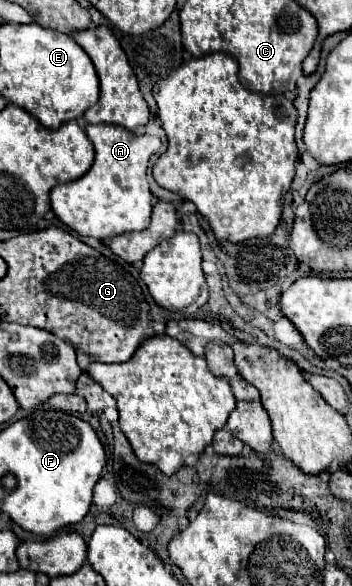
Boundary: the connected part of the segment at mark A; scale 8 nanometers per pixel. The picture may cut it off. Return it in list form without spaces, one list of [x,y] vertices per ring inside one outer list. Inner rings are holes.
[[[89,123],[85,133],[95,147],[95,163],[81,179],[53,187],[51,209],[79,235],[89,235],[101,241],[145,229],[153,205],[153,195],[147,183],[147,165],[159,151],[161,139],[157,135],[137,135],[109,123]]]

